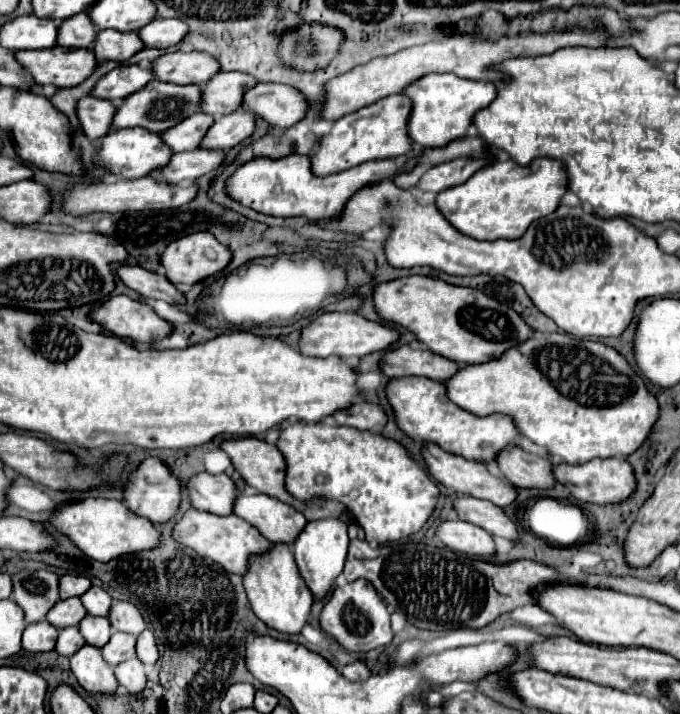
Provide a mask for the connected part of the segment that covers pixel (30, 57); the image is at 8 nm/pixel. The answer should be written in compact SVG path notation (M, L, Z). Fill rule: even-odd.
M64 46L16 52L16 60L34 76L38 84L54 84L56 88L72 88L82 84L100 64L90 48Z

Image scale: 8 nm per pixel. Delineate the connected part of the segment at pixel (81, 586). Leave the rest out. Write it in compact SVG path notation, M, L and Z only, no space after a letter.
M66 574L60 578L60 598L66 600L72 596L82 596L90 586L92 586L92 582L88 578Z

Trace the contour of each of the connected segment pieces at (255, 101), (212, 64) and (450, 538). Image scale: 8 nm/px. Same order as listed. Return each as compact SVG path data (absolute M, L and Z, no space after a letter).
M258 84L246 92L242 108L252 110L272 126L290 128L304 120L308 98L288 84Z
M172 52L160 56L152 70L158 80L174 84L206 84L220 72L220 62L206 52Z
M448 520L448 522L442 522L438 526L438 532L436 536L452 550L456 552L462 552L462 554L472 554L472 556L480 556L480 558L488 558L496 552L496 546L494 546L494 538L474 526L474 524L466 524L462 520Z

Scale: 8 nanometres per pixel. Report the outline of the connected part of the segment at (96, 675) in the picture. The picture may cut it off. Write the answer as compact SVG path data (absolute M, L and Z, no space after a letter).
M82 646L70 658L72 674L76 676L78 684L90 694L118 694L118 680L112 668L104 662L100 648L96 646Z

